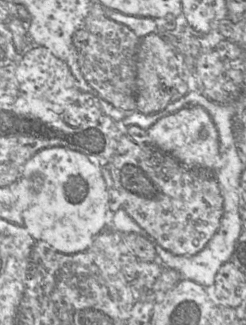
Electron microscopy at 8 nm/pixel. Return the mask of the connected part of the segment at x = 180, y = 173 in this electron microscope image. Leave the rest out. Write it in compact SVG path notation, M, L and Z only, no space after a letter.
M127 128L125 133L122 134L119 144L115 149L109 162L105 165L112 176L113 186L119 192L121 196L121 206L129 214L129 216L142 228L148 235L158 243L162 248L175 255L195 255L200 252L210 241L213 235L216 233L220 226L222 214L223 214L223 197L219 184L215 178L215 174L212 171L200 171L195 167L187 167L180 163L177 159L168 153L161 151L159 148L152 144L145 144L144 142L137 142L127 134Z

